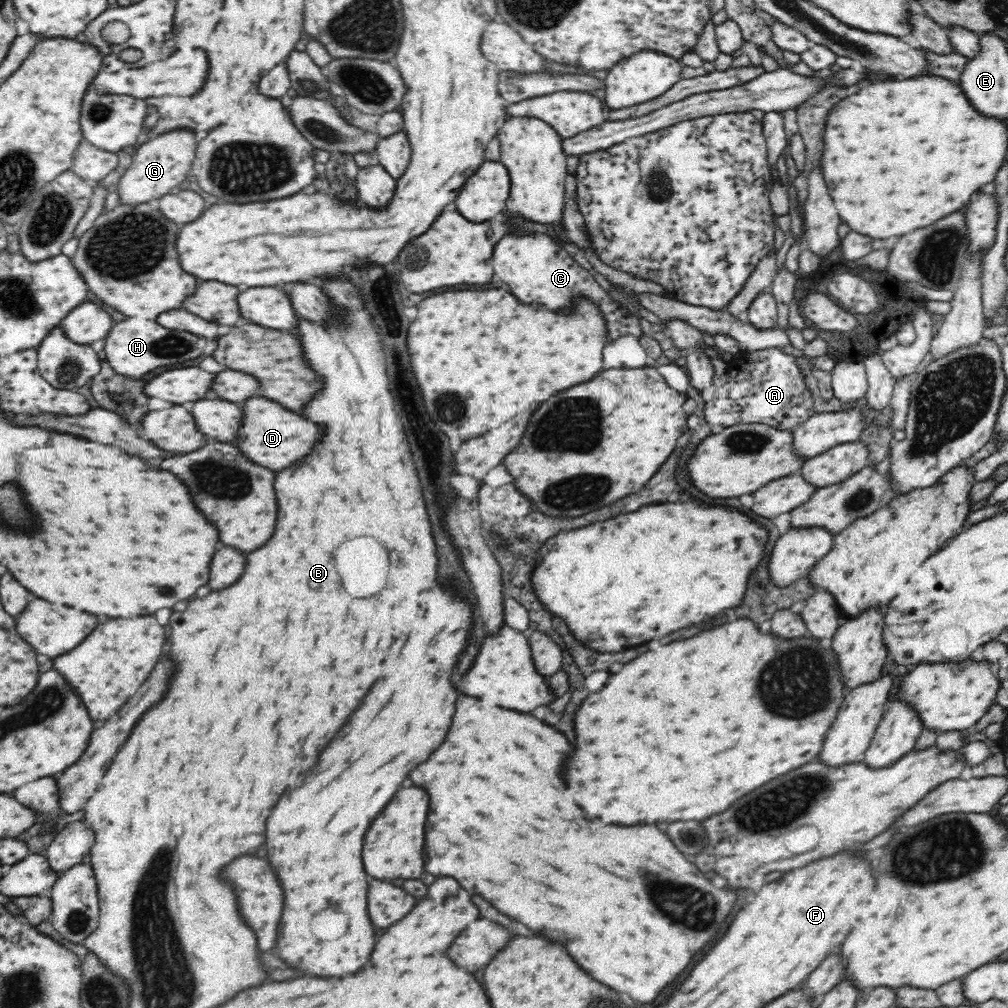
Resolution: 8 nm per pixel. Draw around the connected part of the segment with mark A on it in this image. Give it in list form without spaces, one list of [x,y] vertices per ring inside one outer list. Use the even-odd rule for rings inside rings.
[[[765,348],[751,353],[739,352],[734,360],[728,362],[728,382],[726,382],[726,396],[712,396],[704,404],[705,420],[710,426],[728,427],[734,424],[767,424],[772,428],[792,431],[810,418],[814,412],[814,400],[806,388],[804,376],[800,374],[795,358],[782,353],[778,348]]]

